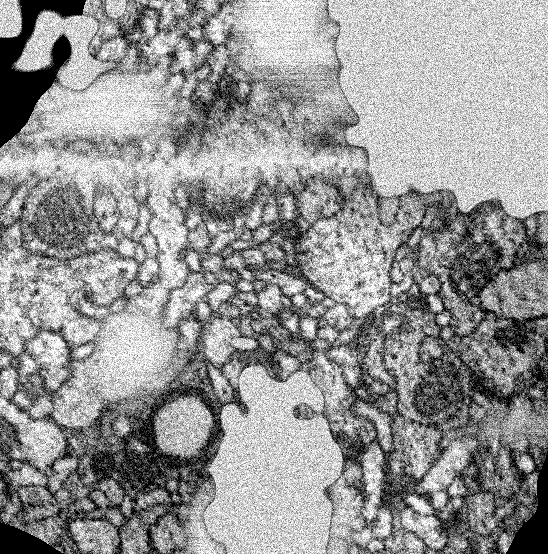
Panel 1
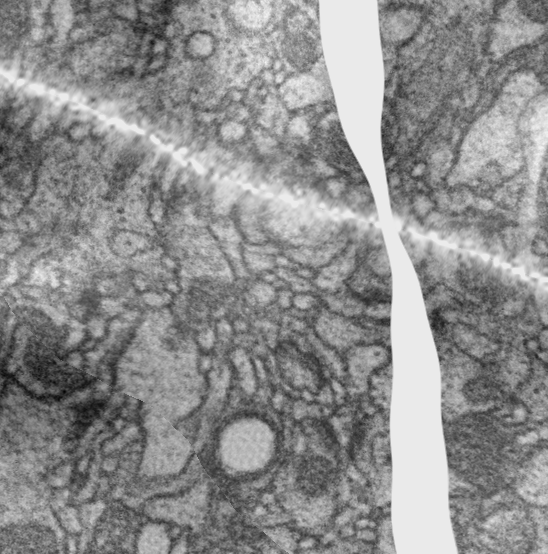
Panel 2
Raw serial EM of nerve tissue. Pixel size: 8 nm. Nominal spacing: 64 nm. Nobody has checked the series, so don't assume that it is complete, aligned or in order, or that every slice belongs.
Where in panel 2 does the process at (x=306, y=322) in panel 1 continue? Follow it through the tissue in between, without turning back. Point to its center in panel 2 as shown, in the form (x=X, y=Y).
(x=303, y=302)

